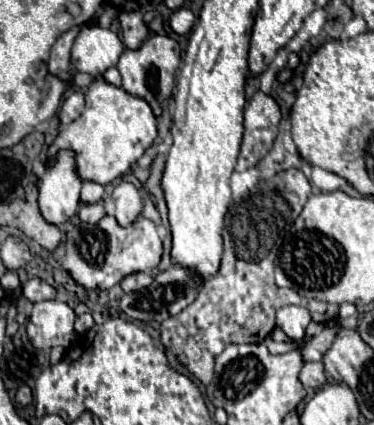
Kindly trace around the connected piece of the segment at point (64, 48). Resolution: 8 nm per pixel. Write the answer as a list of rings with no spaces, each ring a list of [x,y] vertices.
[[[73,27],[69,31],[65,31],[53,45],[51,49],[51,57],[49,57],[49,73],[55,75],[55,77],[63,77],[69,67],[71,67],[71,61],[69,61],[69,55],[71,55],[71,45],[75,41],[79,33],[79,27]]]

